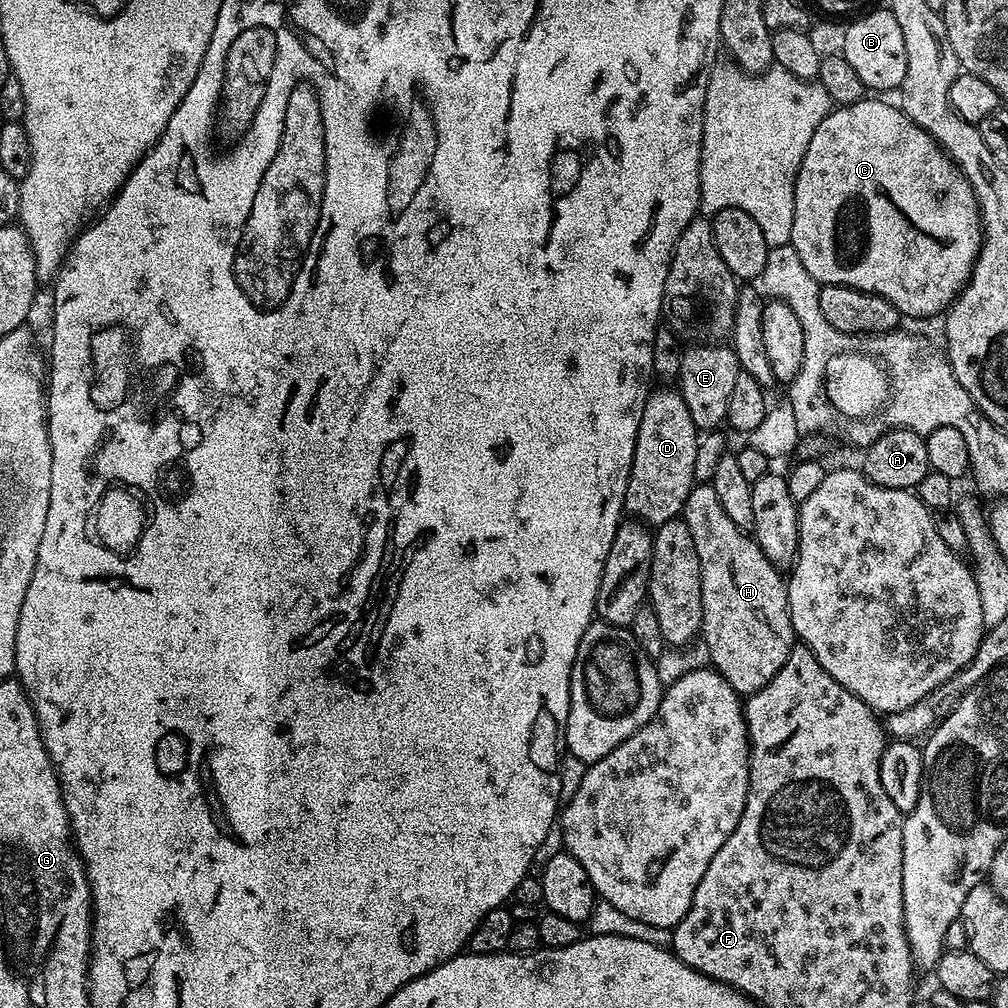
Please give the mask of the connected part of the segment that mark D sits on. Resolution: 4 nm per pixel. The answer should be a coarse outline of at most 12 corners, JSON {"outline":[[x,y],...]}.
{"outline":[[679,390],[649,391],[624,511],[683,513],[697,483],[696,423]]}

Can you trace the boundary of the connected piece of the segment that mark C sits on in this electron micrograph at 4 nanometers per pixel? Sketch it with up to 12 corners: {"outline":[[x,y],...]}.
{"outline":[[895,103],[818,122],[810,276],[936,316],[980,252],[971,186]]}

